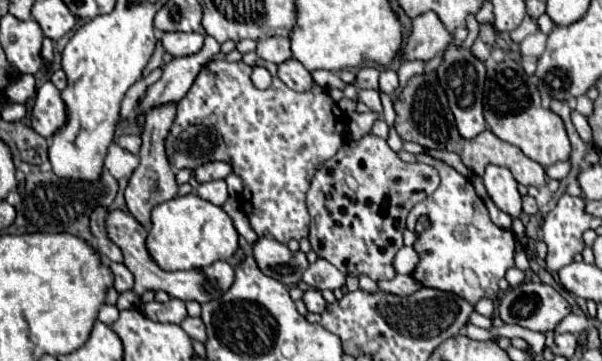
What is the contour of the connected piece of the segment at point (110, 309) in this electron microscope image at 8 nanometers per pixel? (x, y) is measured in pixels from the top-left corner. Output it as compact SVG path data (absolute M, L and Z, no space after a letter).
M104 304L104 306L100 308L100 312L98 312L98 320L104 322L104 324L108 324L108 326L110 326L116 318L118 318L118 308L116 308L116 306L106 306L106 304Z

